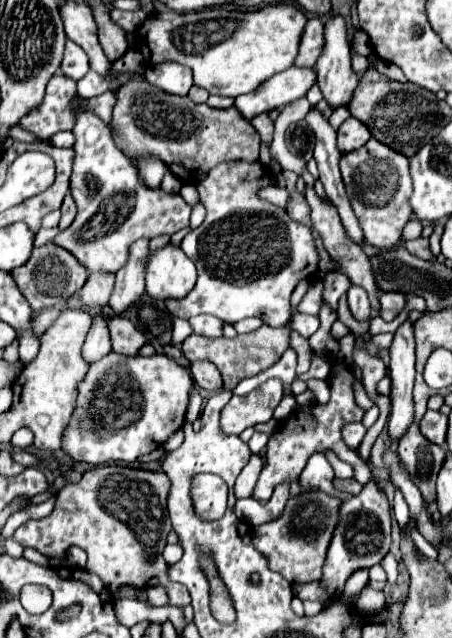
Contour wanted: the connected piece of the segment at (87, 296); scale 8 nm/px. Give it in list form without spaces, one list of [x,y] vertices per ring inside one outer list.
[[[90,274],[79,294],[81,302],[95,310],[105,308],[109,302],[109,296],[113,292],[113,282],[115,282],[115,274]]]

